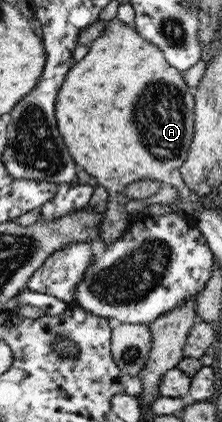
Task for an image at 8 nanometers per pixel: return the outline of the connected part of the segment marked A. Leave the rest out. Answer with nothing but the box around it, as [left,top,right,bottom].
[55,17,206,246]

